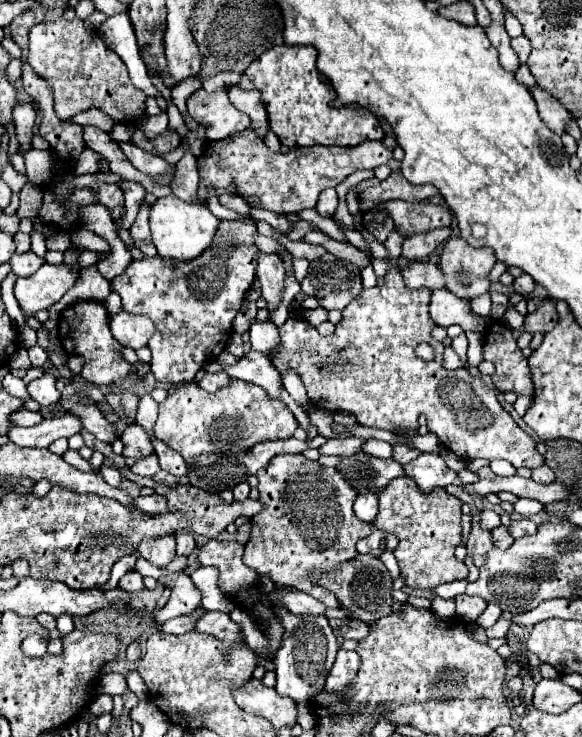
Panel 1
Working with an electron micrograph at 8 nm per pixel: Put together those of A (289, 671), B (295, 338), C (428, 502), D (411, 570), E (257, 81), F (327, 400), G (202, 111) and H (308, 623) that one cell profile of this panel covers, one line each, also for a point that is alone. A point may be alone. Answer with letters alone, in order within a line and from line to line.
A H
B F
C D
E
G

